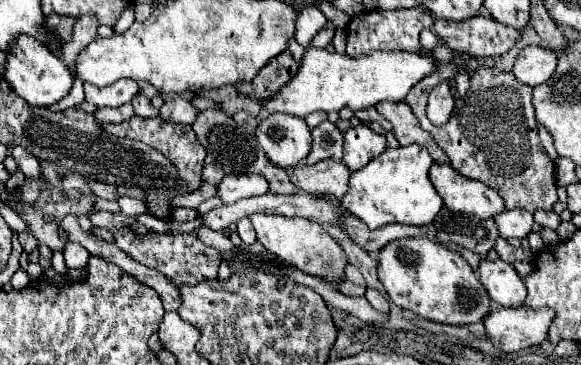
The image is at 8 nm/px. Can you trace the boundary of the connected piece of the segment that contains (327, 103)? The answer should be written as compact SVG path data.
M309 47L297 75L263 105L269 113L287 113L295 117L305 117L313 111L339 111L341 107L349 107L353 111L369 109L379 101L403 101L415 83L425 75L433 75L435 69L437 63L431 57L409 51L375 51L361 57L349 57Z

